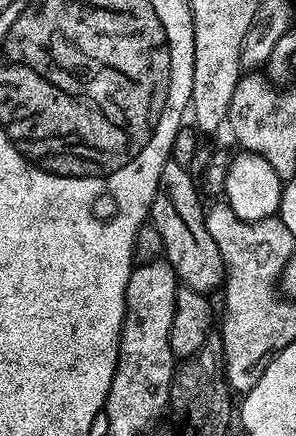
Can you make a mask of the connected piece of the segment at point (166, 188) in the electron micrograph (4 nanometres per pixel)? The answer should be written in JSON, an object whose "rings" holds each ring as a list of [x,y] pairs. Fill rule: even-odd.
{"rings":[[[172,159],[167,161],[158,179],[158,195],[151,205],[149,219],[159,231],[164,258],[167,257],[175,271],[174,276],[177,279],[179,277],[178,282],[184,288],[209,295],[224,284],[226,265],[220,248],[213,242],[213,237],[204,225],[205,207],[201,203],[202,196],[196,180],[194,183],[188,172],[190,170],[186,166],[181,166]]]}

